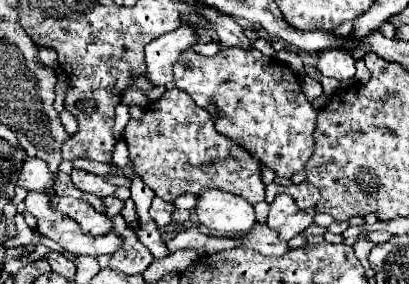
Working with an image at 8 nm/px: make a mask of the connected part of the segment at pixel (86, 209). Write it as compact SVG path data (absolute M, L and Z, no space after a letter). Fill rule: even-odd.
M54 196L50 200L50 208L60 212L62 216L68 216L78 222L82 232L88 232L90 236L100 236L106 234L112 228L112 220L108 216L98 214L88 202L68 198L68 196Z

